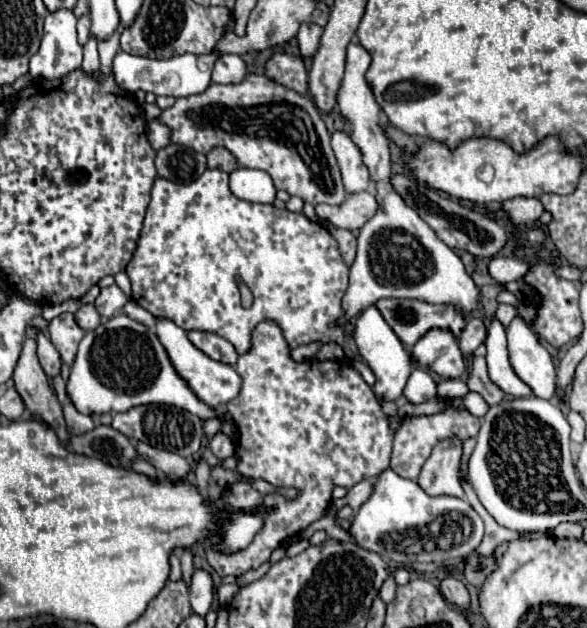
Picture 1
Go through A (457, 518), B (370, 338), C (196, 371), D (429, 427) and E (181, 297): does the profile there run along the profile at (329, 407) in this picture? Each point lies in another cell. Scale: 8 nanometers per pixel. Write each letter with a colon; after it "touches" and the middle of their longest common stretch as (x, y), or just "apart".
A: touches (382, 471)
B: touches (375, 395)
C: touches (240, 387)
D: touches (391, 449)
E: touches (276, 325)

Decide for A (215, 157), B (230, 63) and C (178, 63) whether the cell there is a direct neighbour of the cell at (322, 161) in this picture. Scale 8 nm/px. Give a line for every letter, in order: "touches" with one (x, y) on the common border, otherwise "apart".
A: touches (228, 151)
B: touches (230, 83)
C: touches (195, 93)

